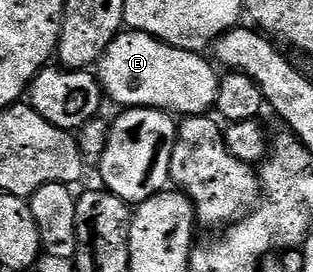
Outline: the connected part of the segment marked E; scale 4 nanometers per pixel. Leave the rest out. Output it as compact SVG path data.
M121 31L98 62L100 87L107 100L117 101L120 107L163 109L181 118L202 117L215 106L220 86L220 77L209 61L200 53L167 45L149 33Z

